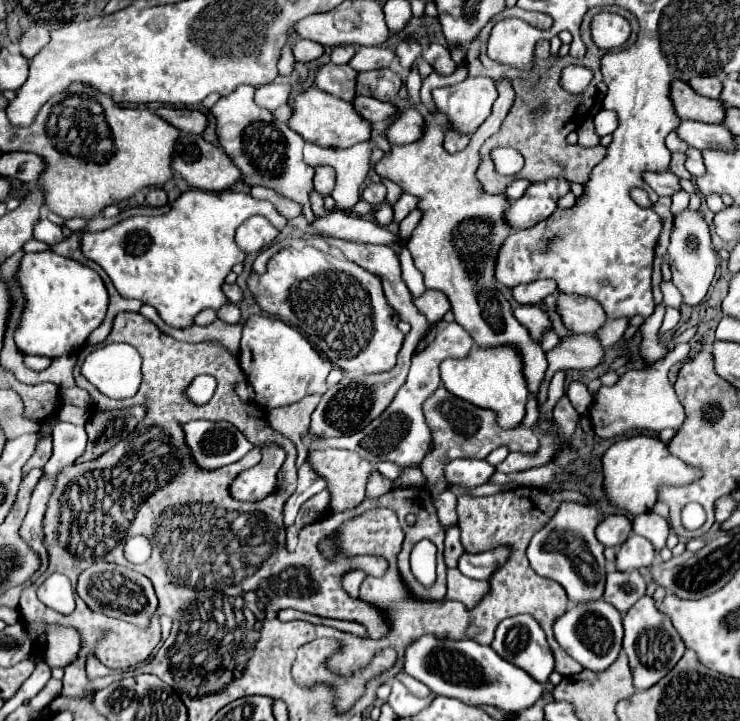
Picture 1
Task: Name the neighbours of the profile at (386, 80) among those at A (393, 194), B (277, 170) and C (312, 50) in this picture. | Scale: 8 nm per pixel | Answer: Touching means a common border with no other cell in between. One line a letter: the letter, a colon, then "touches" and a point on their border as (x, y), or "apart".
A: apart
B: apart
C: apart

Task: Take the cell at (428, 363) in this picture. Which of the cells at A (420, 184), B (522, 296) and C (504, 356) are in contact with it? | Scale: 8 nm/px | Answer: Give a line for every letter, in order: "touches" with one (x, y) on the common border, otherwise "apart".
A: touches (466, 330)
B: apart
C: touches (452, 358)

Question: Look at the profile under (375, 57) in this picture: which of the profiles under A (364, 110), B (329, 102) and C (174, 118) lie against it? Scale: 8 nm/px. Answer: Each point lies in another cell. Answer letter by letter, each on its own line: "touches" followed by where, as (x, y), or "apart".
A: apart
B: apart
C: apart

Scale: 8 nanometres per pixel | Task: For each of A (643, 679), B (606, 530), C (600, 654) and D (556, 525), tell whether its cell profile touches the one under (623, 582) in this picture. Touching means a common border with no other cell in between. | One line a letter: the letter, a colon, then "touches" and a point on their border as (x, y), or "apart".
A: touches (632, 605)
B: apart
C: touches (613, 607)
D: touches (604, 584)

